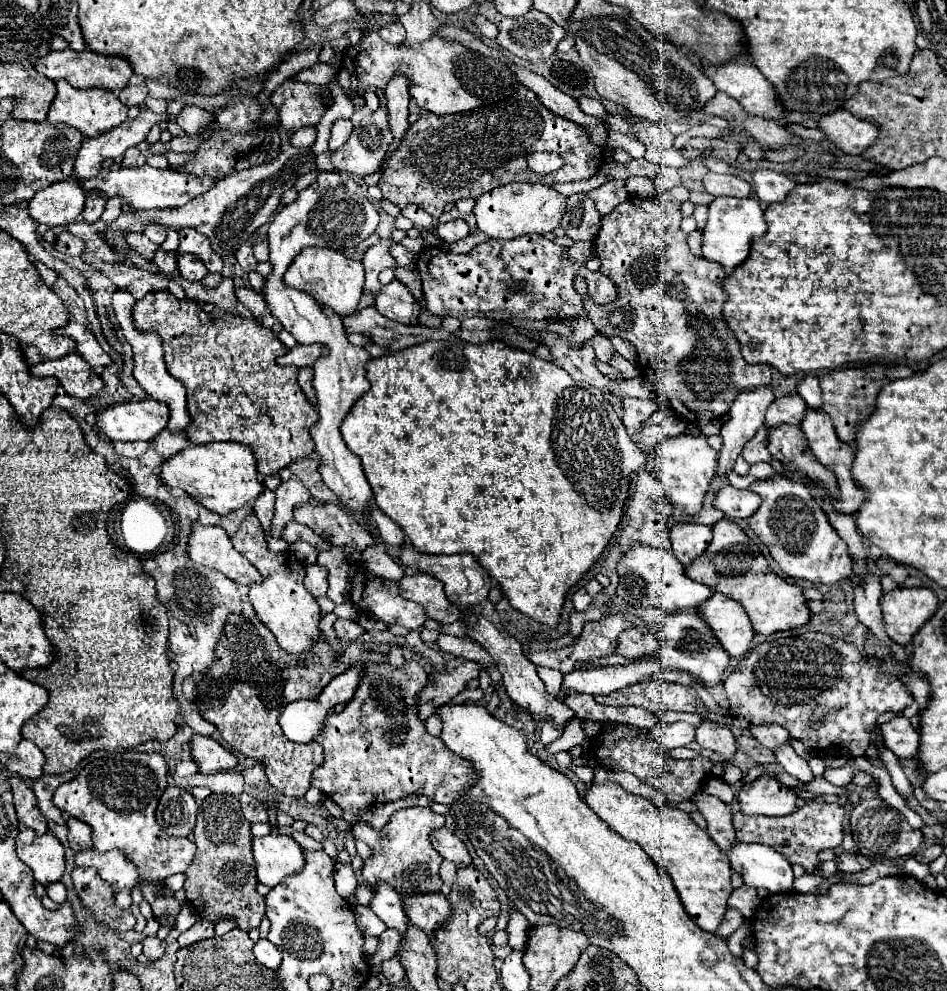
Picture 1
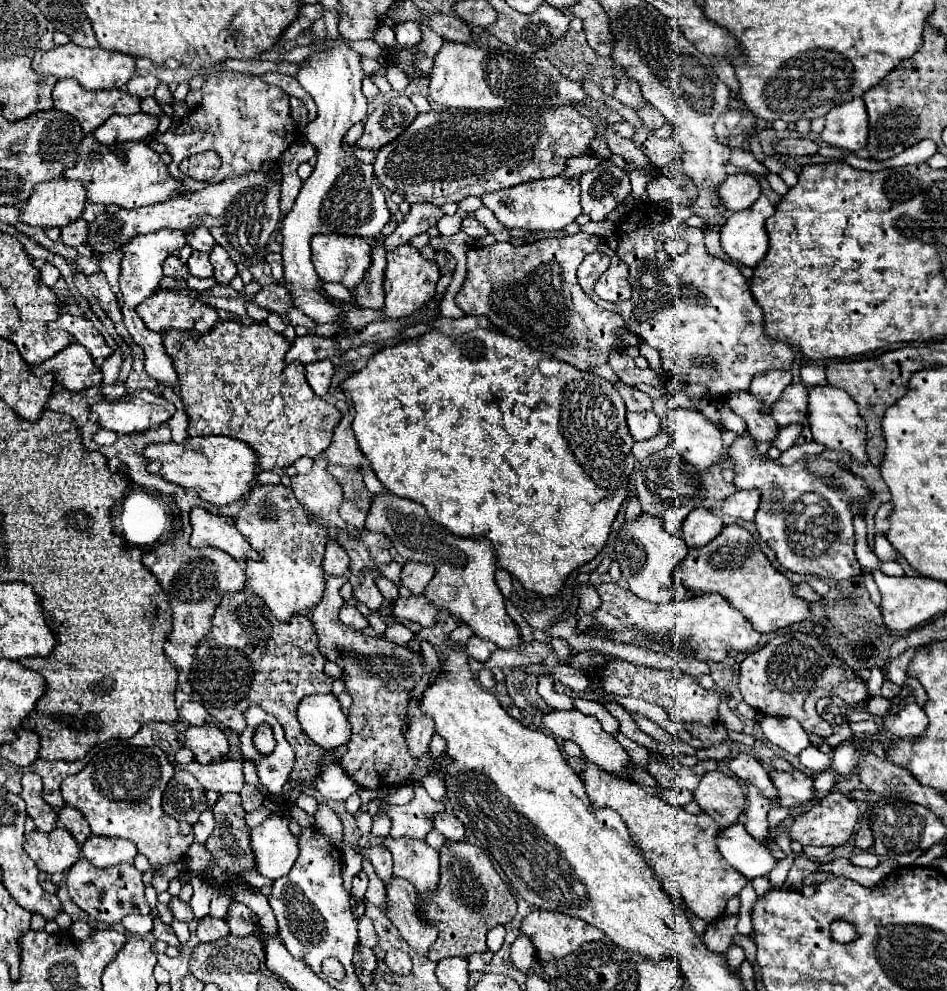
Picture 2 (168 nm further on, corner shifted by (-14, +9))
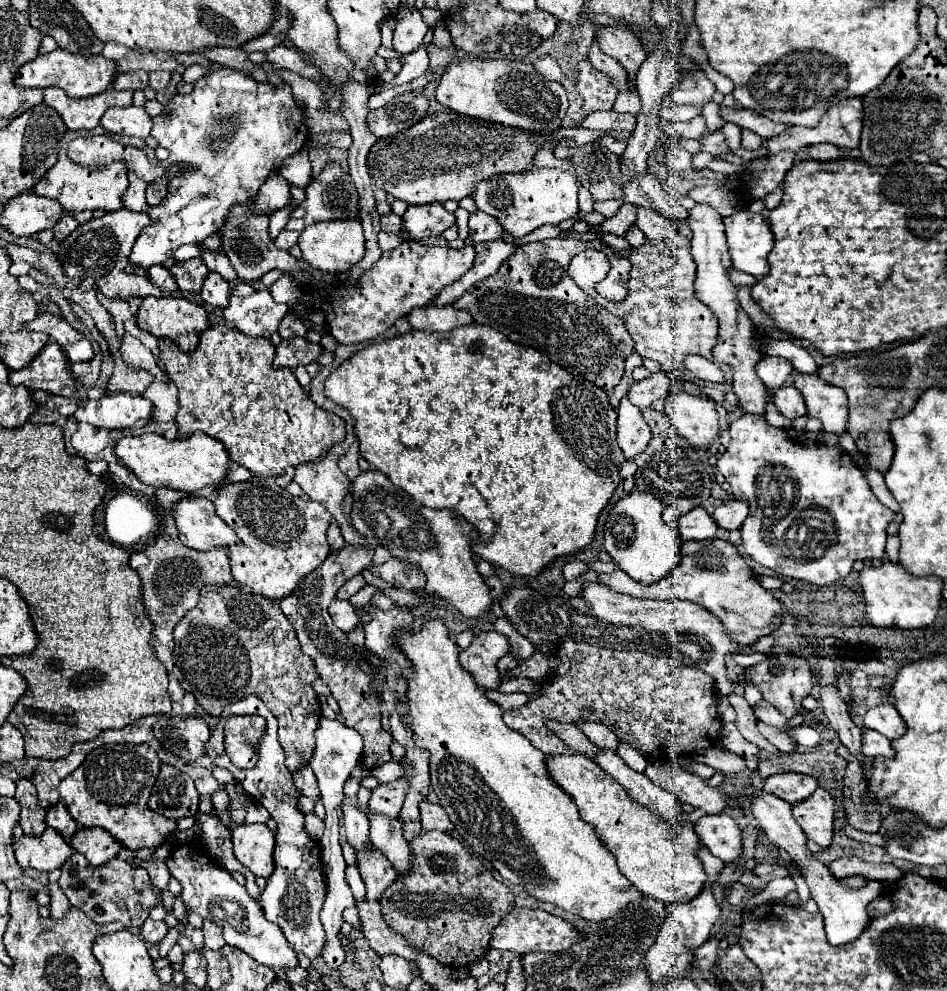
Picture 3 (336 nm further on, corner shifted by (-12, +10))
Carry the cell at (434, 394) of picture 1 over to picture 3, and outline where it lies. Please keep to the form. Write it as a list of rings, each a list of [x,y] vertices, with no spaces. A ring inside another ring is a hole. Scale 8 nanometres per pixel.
[[[465,325],[449,333],[425,333],[409,331],[405,335],[391,337],[387,341],[367,345],[353,353],[351,359],[343,361],[325,381],[325,397],[333,403],[345,407],[355,419],[355,433],[361,443],[361,455],[371,467],[385,473],[393,485],[407,491],[415,501],[433,509],[455,509],[473,525],[479,539],[471,543],[471,549],[481,559],[499,565],[515,575],[537,575],[541,569],[561,555],[571,555],[593,541],[597,517],[611,499],[615,487],[619,485],[619,469],[625,463],[621,449],[617,445],[617,411],[609,405],[609,397],[597,385],[569,375],[563,367],[549,361],[535,349],[517,345],[509,341],[503,333],[491,329],[489,325]]]

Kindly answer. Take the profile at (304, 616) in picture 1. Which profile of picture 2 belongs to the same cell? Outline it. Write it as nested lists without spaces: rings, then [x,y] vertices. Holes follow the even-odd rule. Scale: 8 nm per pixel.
[[[255,486],[245,498],[245,506],[235,518],[237,530],[259,552],[261,562],[245,562],[247,582],[257,596],[265,600],[271,614],[281,622],[293,614],[309,612],[325,590],[325,572],[321,568],[327,532],[317,528],[307,512],[295,500],[291,488]]]

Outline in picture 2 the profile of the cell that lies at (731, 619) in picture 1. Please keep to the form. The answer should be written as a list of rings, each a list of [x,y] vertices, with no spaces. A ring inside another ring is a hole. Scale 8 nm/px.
[[[601,584],[597,588],[601,596],[601,608],[595,612],[597,624],[615,632],[615,642],[629,642],[635,646],[651,648],[675,658],[699,658],[699,660],[723,660],[729,650],[751,652],[761,634],[727,602],[721,594],[703,594],[691,600],[669,604],[653,604],[643,598],[637,598],[631,590],[625,590],[617,584]],[[691,650],[695,654],[691,654]]]

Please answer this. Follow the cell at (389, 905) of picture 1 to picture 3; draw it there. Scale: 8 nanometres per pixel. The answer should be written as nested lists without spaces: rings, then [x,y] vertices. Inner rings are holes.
[[[343,803],[341,805],[341,813],[343,813],[343,825],[345,825],[347,841],[355,849],[365,849],[369,845],[367,813],[363,809],[351,805],[351,803]]]

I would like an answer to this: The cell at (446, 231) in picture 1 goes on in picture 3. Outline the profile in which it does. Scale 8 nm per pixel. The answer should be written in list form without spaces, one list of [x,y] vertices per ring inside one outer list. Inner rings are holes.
[[[473,211],[469,217],[469,235],[475,243],[493,241],[503,235],[503,227],[495,217],[489,217],[487,213],[481,211]]]

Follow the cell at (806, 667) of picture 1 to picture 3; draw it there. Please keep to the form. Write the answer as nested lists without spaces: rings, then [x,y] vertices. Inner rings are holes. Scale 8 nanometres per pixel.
[[[789,653],[767,655],[765,661],[753,665],[753,667],[747,667],[745,675],[749,675],[751,681],[759,687],[763,699],[767,699],[771,705],[775,705],[787,719],[795,717],[801,711],[801,701],[813,689],[813,677],[811,677],[811,669],[809,669],[807,659],[795,657],[795,655],[789,655]]]

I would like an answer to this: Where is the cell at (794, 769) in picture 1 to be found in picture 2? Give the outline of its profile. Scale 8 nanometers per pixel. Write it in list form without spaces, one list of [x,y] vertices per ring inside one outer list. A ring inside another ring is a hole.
[[[765,716],[761,722],[761,730],[767,736],[767,740],[771,740],[789,754],[801,754],[801,750],[811,746],[807,732],[795,718]]]

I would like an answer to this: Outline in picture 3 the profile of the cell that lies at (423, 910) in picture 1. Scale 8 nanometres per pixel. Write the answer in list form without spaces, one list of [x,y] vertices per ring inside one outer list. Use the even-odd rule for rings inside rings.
[[[367,811],[367,817],[371,843],[391,861],[399,873],[407,873],[411,865],[411,849],[403,837],[401,821],[373,811]]]

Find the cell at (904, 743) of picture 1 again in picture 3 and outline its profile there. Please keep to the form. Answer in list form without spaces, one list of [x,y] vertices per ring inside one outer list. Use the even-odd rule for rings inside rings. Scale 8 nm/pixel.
[[[883,703],[883,705],[877,705],[877,707],[871,707],[867,713],[865,713],[865,719],[863,719],[865,727],[867,729],[873,729],[873,731],[879,731],[881,735],[885,735],[887,739],[897,739],[905,733],[905,723],[901,719],[901,715],[897,713],[897,709],[891,705],[891,703]]]

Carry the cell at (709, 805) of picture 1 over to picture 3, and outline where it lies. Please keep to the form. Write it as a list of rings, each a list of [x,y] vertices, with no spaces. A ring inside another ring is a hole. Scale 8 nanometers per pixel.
[[[651,761],[645,769],[645,775],[655,785],[661,785],[673,793],[679,803],[689,803],[705,813],[723,813],[727,805],[727,795],[723,795],[719,789],[711,789],[701,777],[683,771],[681,767]]]

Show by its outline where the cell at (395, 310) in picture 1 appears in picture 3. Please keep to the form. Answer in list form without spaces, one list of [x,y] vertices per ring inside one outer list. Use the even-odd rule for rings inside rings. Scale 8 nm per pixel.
[[[403,241],[399,247],[385,251],[379,261],[373,263],[371,269],[367,269],[357,283],[353,285],[337,285],[337,287],[325,287],[315,289],[307,297],[299,283],[289,277],[289,273],[283,273],[273,285],[271,285],[271,297],[277,303],[293,307],[293,299],[311,305],[315,311],[323,311],[329,333],[337,343],[349,345],[349,343],[361,343],[369,341],[383,331],[387,331],[391,325],[395,325],[397,319],[405,317],[413,307],[429,305],[443,287],[455,283],[461,279],[475,261],[475,249],[471,245],[465,245],[463,249],[451,249],[451,247],[429,247],[421,245],[419,241]]]

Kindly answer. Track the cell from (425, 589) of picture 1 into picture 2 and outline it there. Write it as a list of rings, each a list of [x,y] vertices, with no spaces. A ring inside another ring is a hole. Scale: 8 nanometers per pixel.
[[[405,562],[401,570],[401,584],[407,586],[415,596],[421,596],[433,576],[435,576],[435,566],[419,564],[419,562]]]

